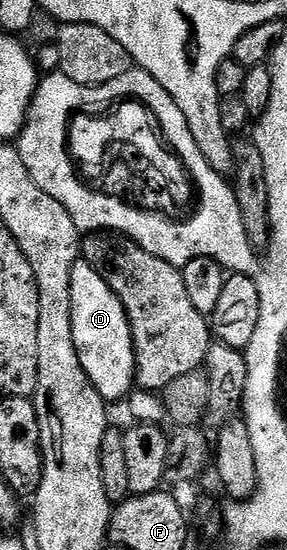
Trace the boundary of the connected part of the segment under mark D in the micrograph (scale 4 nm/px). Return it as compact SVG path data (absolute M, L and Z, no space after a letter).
M80 258L71 270L71 330L79 362L83 362L83 370L87 370L87 378L91 378L95 390L106 402L124 401L134 391L137 378L131 326L115 290Z

